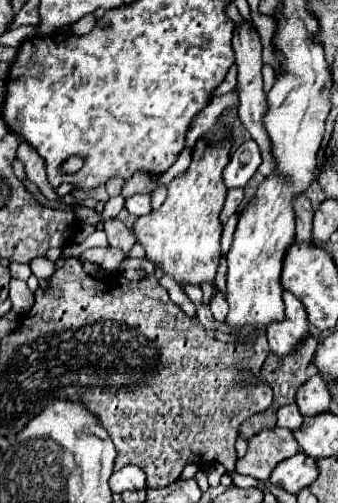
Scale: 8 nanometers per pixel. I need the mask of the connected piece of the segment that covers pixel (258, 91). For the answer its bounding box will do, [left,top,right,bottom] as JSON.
[233,22,273,176]

